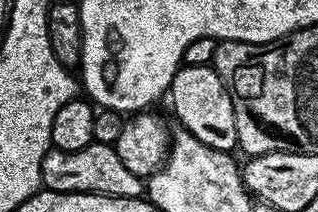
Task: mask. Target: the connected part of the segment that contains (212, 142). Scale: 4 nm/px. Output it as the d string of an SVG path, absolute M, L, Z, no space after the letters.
M183 64L172 79L168 90L169 97L174 104L174 113L178 116L177 124L189 131L196 139L200 139L200 143L223 151L233 150L237 146L236 115L232 107L232 99L213 64Z

